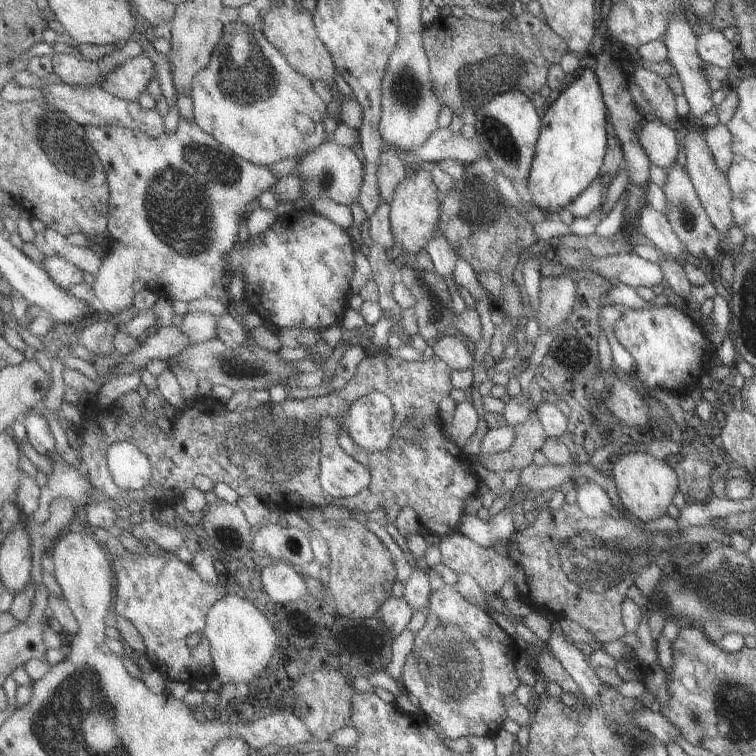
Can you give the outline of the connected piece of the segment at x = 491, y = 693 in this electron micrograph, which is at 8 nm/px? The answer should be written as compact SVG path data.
M445 584L432 594L429 620L425 628L416 636L415 645L407 658L402 681L408 692L415 695L427 720L440 729L448 739L466 736L488 736L503 726L504 698L520 686L516 676L516 654L514 640L504 632L504 628L490 614L476 608L460 591L457 585Z

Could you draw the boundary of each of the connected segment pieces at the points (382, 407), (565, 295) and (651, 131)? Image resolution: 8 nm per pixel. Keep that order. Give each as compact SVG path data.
M376 391L355 402L345 425L356 444L371 452L387 451L394 437L395 406L392 398Z
M574 275L541 276L536 311L541 333L552 330L569 318L577 296L576 288L577 278Z
M660 120L643 121L638 131L638 140L652 165L667 171L676 164L680 148L675 134L675 129Z

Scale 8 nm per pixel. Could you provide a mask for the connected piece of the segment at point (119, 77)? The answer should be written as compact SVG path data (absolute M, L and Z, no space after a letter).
M141 55L110 72L101 86L119 98L139 101L154 78L157 78L156 64Z

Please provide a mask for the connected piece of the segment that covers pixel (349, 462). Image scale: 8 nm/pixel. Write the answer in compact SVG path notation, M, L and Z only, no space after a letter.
M326 416L322 420L322 442L324 442L324 446L322 446L322 487L334 497L355 496L360 491L372 486L374 476L366 464L356 460L352 454L348 453L348 450L344 450L340 446L339 432L336 431L338 427L340 427L340 423L332 416Z

